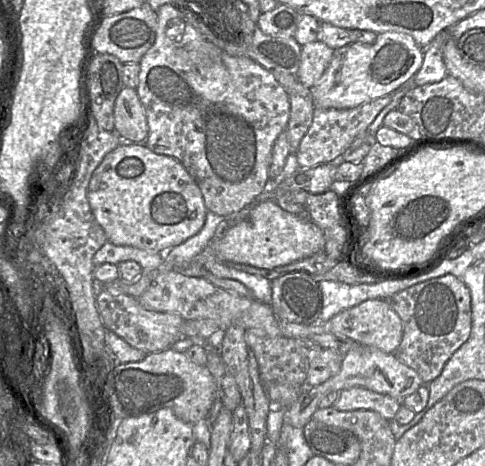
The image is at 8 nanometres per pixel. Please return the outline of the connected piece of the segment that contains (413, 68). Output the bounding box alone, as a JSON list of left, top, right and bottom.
[310,31,424,109]

